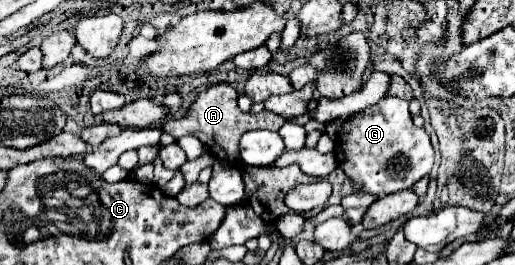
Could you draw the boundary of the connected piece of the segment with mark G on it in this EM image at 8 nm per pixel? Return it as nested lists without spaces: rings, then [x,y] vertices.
[[[394,96],[382,98],[374,108],[348,118],[342,136],[336,140],[334,154],[346,176],[352,182],[362,184],[362,192],[374,196],[386,196],[412,188],[422,176],[430,172],[434,164],[430,136],[424,128],[414,126],[408,112],[408,102]]]

